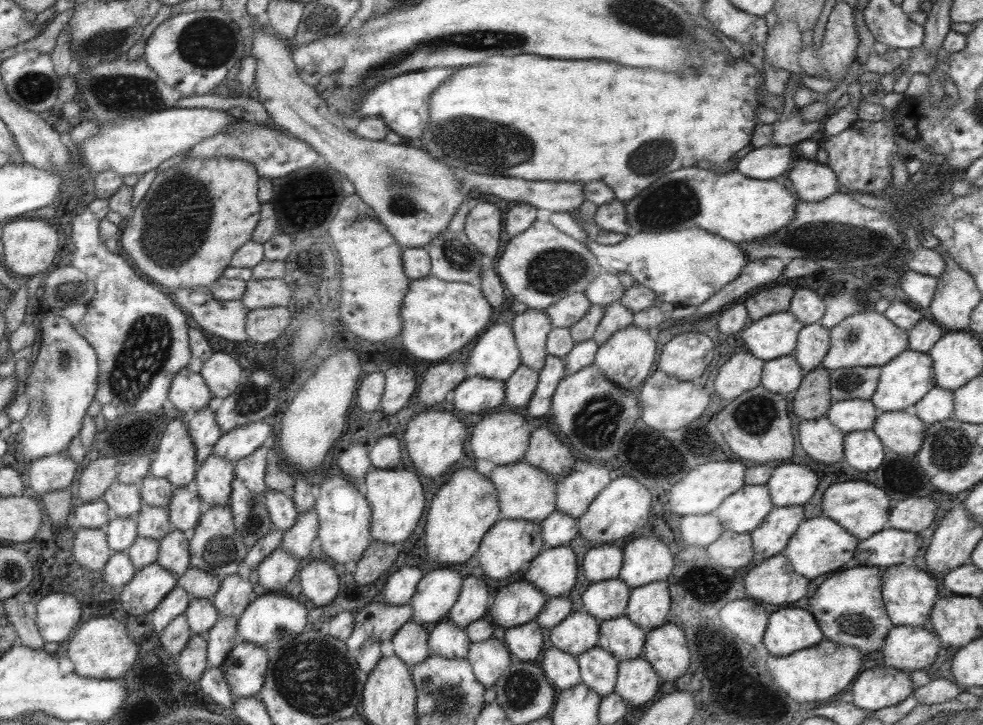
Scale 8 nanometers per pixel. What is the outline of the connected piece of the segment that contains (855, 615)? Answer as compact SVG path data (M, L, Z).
M874 565L848 568L830 576L816 594L810 598L810 612L817 620L823 635L835 643L860 648L863 653L873 653L884 646L886 635L893 627L881 593L883 568Z

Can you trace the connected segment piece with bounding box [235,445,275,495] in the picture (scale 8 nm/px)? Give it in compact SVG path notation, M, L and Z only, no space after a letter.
M266 446L256 448L252 454L240 458L235 464L235 478L242 479L244 484L259 495L264 494L269 488L265 483L267 464L272 453Z

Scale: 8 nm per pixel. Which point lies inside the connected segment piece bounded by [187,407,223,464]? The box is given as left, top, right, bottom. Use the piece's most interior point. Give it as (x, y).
(205, 431)

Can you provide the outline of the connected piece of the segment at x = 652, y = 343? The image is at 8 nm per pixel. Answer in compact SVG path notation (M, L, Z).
M634 323L626 325L626 328L613 332L606 342L599 346L595 363L619 387L637 391L652 372L650 368L656 362L657 341L652 338L648 329L637 327Z

